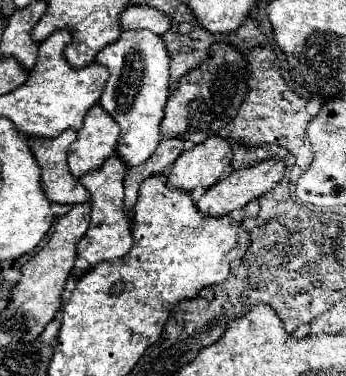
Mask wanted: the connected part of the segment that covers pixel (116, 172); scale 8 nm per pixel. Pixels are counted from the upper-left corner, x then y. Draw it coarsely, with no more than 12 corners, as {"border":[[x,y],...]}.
{"border":[[113,154],[81,176],[91,224],[77,254],[91,266],[133,246],[127,166]]}

